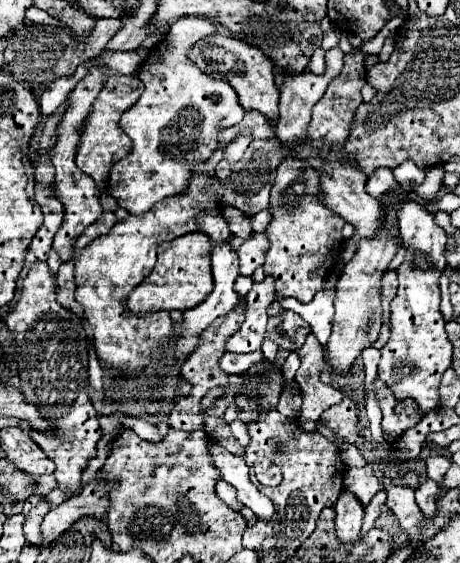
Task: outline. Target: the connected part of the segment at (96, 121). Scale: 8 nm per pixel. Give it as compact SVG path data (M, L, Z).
M110 75L110 79L106 81L106 85L102 87L98 99L92 105L92 111L82 127L80 133L80 147L76 153L76 165L90 175L96 185L100 189L106 187L106 179L108 179L108 171L112 161L118 161L122 157L126 157L130 153L130 137L124 133L124 129L120 127L120 115L132 107L136 103L136 99L142 95L142 81L134 75Z

